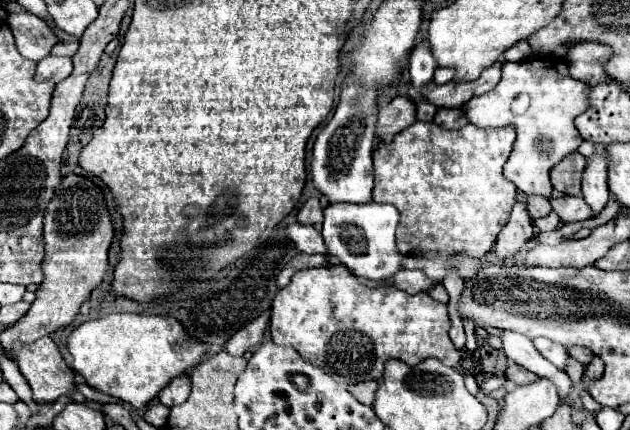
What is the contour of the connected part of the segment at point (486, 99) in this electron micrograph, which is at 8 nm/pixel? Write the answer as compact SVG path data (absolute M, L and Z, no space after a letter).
M533 56L523 62L503 62L499 84L481 96L473 96L461 106L467 120L479 128L513 126L517 140L505 164L505 178L527 196L539 194L549 198L553 186L549 172L565 156L577 152L583 138L573 120L589 108L591 88L571 78L567 62L557 56Z

